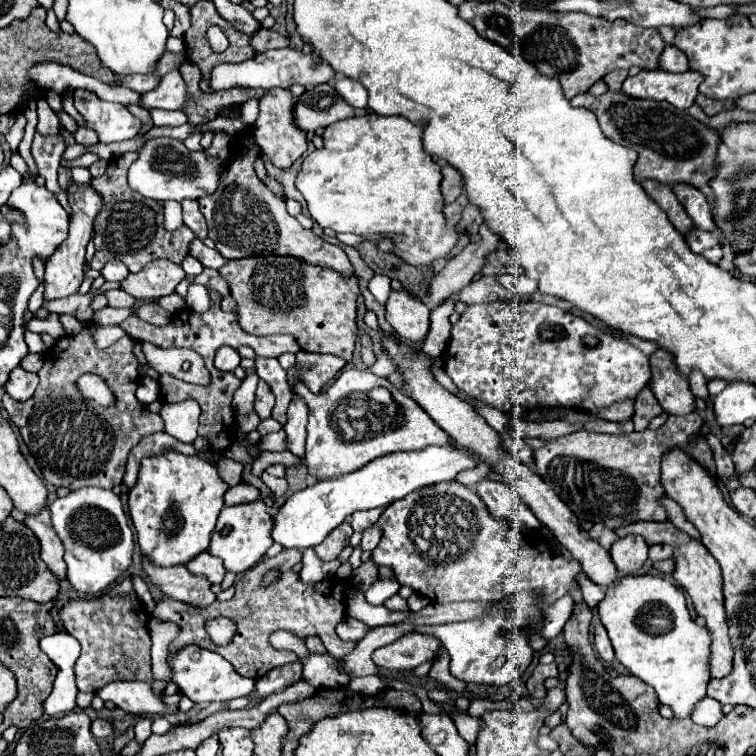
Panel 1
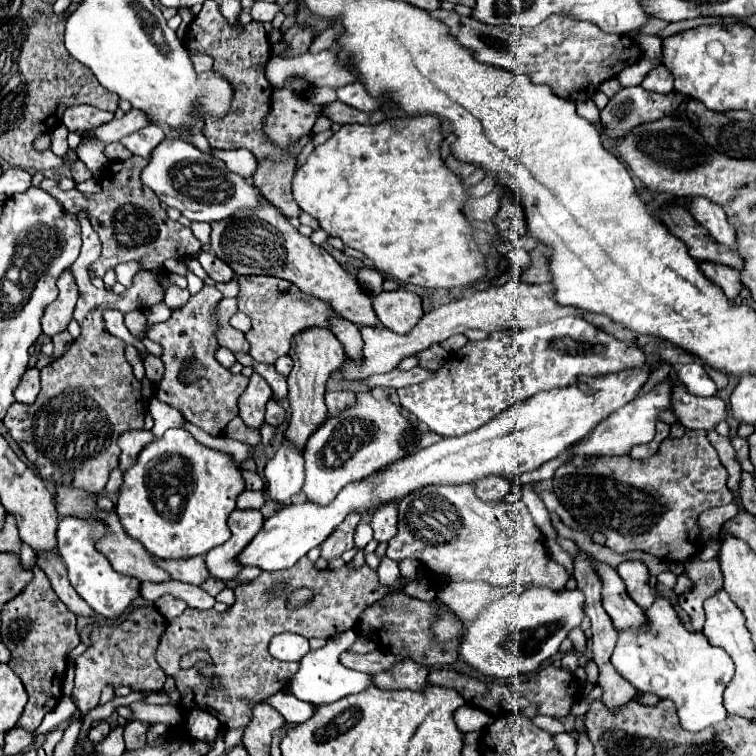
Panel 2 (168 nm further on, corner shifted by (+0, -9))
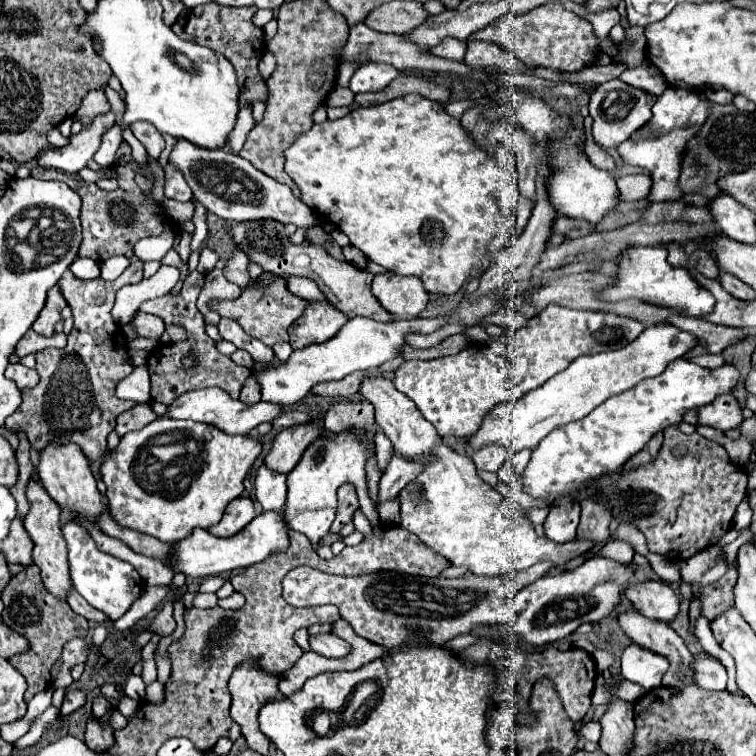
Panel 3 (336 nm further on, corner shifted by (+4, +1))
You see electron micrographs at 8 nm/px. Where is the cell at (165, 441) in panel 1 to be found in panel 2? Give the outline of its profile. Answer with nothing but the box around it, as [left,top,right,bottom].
[118,430,154,472]

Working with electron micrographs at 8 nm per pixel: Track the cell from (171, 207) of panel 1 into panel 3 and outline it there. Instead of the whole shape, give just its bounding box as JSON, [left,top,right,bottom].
[164,166,192,202]

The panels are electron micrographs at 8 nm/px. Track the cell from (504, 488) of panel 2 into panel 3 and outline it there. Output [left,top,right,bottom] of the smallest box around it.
[472,446,508,472]

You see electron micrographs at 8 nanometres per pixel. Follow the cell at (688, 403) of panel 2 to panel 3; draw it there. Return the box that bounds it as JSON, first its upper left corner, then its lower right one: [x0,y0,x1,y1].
[696,392,744,432]

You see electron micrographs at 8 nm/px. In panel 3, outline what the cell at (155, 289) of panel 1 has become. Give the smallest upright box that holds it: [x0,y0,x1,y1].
[4,260,140,460]

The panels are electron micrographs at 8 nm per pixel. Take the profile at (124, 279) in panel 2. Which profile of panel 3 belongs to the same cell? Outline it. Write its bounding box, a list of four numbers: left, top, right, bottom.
[134,232,174,262]

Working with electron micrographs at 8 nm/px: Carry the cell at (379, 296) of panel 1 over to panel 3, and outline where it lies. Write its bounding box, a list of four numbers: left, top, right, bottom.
[344,246,368,270]

